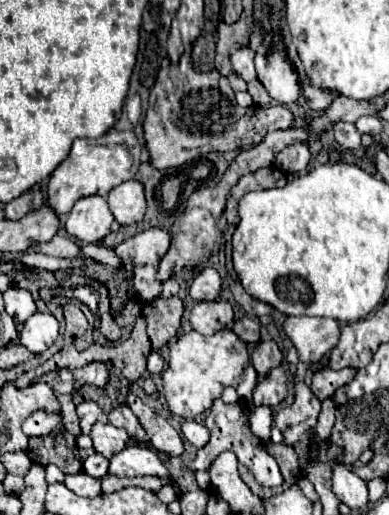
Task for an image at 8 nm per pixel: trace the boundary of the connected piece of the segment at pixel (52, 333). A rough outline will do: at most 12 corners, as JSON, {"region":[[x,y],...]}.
{"region":[[36,312],[24,322],[20,344],[42,354],[58,336],[58,320]]}

